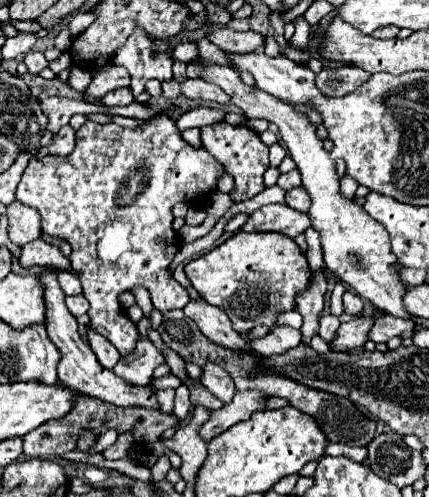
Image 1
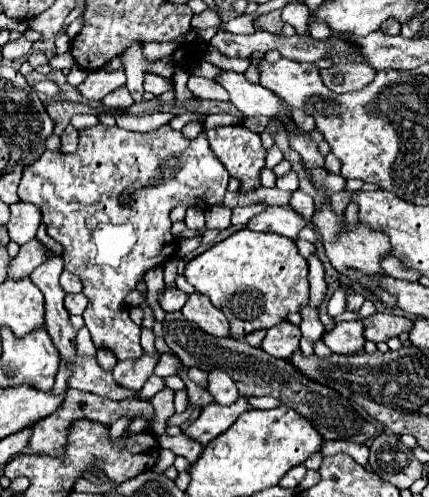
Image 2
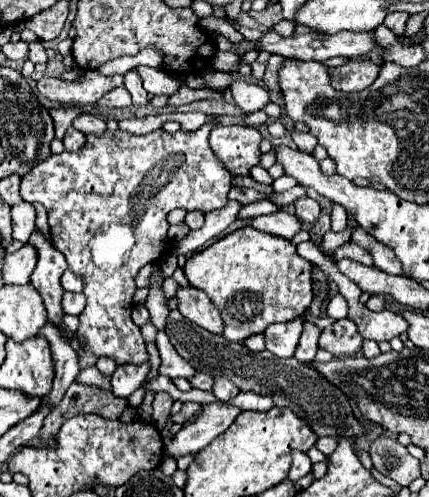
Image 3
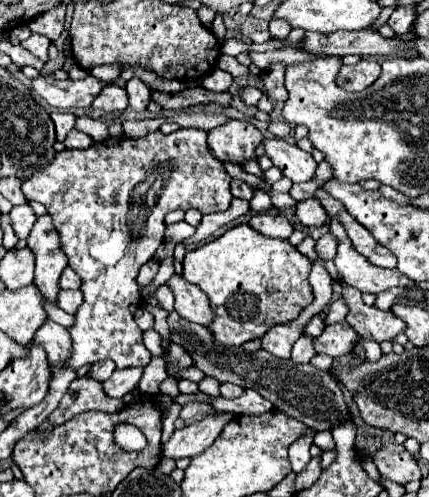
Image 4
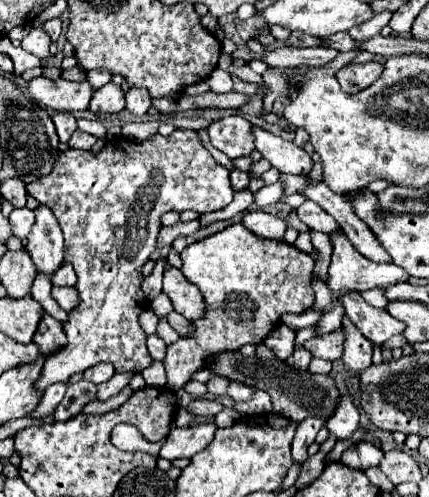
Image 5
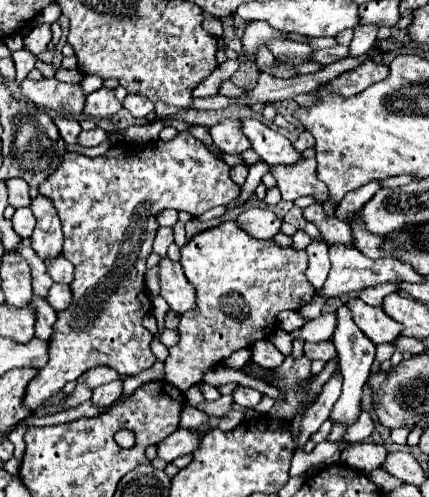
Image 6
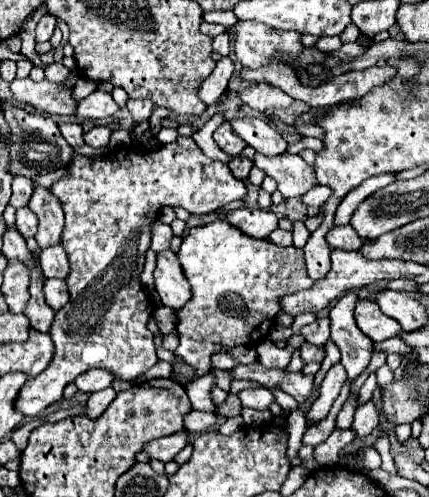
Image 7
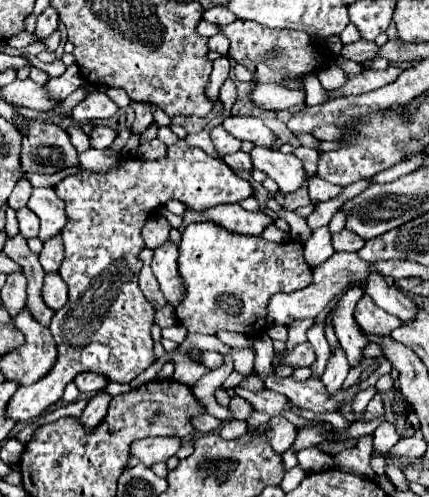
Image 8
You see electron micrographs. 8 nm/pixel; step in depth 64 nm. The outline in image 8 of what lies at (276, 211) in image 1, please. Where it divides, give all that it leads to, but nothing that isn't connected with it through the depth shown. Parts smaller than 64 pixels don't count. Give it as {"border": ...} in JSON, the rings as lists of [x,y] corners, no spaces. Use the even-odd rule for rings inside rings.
{"border":[[[220,204],[216,208],[204,210],[206,218],[234,234],[260,236],[262,230],[272,222],[272,218],[264,212],[248,212],[240,204]]]}

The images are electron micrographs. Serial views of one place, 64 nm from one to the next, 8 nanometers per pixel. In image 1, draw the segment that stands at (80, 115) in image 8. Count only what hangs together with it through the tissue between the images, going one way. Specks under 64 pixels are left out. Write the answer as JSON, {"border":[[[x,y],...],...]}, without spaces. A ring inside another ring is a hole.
{"border":[[[130,88],[112,90],[102,98],[102,104],[106,104],[106,106],[128,106],[132,102],[134,102],[134,96],[132,96]]]}

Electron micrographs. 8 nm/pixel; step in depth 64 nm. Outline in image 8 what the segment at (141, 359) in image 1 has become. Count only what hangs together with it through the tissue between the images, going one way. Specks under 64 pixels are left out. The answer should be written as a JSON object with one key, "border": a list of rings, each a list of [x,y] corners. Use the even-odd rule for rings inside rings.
{"border":[[[96,394],[84,408],[82,416],[80,416],[80,424],[84,426],[84,430],[92,430],[98,428],[98,424],[102,424],[106,412],[108,412],[108,404],[110,404],[110,396],[108,394]]]}

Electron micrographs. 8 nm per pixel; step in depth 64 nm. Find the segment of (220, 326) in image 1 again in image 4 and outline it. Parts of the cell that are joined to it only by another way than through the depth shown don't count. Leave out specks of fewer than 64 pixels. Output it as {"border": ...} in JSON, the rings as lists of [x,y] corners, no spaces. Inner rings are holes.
{"border":[[[174,274],[166,286],[172,290],[174,298],[176,298],[176,312],[190,320],[190,322],[198,322],[202,326],[208,326],[212,322],[212,310],[210,310],[210,302],[206,298],[206,294],[196,288],[194,284],[188,284],[182,274]]]}

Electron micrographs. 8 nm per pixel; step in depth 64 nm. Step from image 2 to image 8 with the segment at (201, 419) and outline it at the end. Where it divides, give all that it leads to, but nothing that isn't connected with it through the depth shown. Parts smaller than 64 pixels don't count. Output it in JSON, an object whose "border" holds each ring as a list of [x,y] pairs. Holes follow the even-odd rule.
{"border":[[[142,438],[130,448],[130,456],[136,456],[144,466],[152,468],[156,462],[166,462],[180,448],[180,438]]]}

